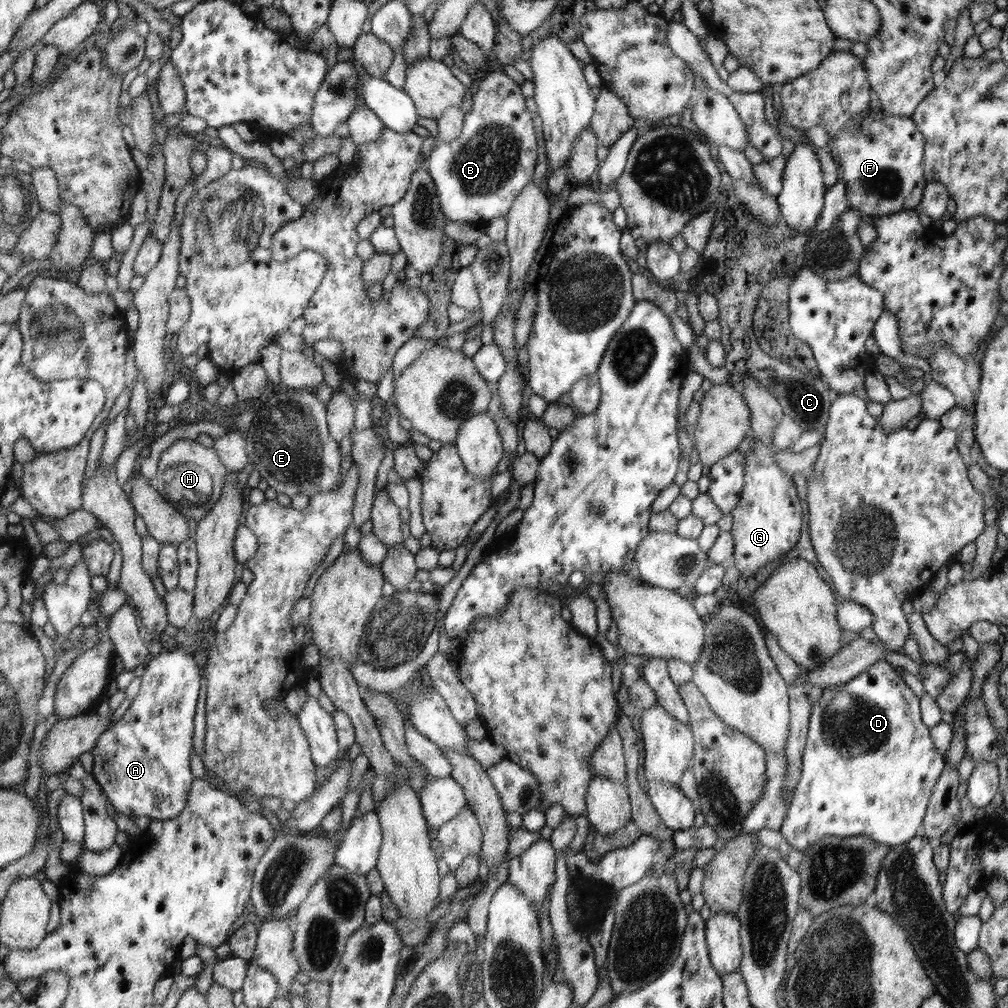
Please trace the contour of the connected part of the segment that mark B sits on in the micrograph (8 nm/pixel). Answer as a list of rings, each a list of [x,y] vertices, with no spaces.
[[[500,72],[480,75],[476,93],[472,95],[472,107],[464,116],[462,131],[458,139],[444,143],[440,141],[434,151],[422,161],[423,168],[435,181],[439,203],[448,220],[452,222],[476,222],[505,217],[512,203],[523,188],[533,179],[534,164],[538,160],[538,138],[532,126],[530,111],[526,108],[523,89],[512,78]]]

